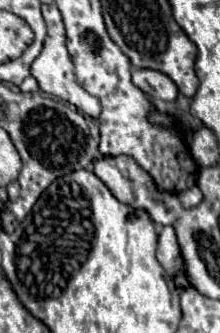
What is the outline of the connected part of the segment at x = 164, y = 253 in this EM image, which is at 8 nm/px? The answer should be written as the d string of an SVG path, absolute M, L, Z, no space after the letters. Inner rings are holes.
M170 225L160 229L158 237L158 253L156 253L160 265L166 269L168 275L176 275L178 269L182 269L182 257L180 257L180 247L176 241L176 233Z

